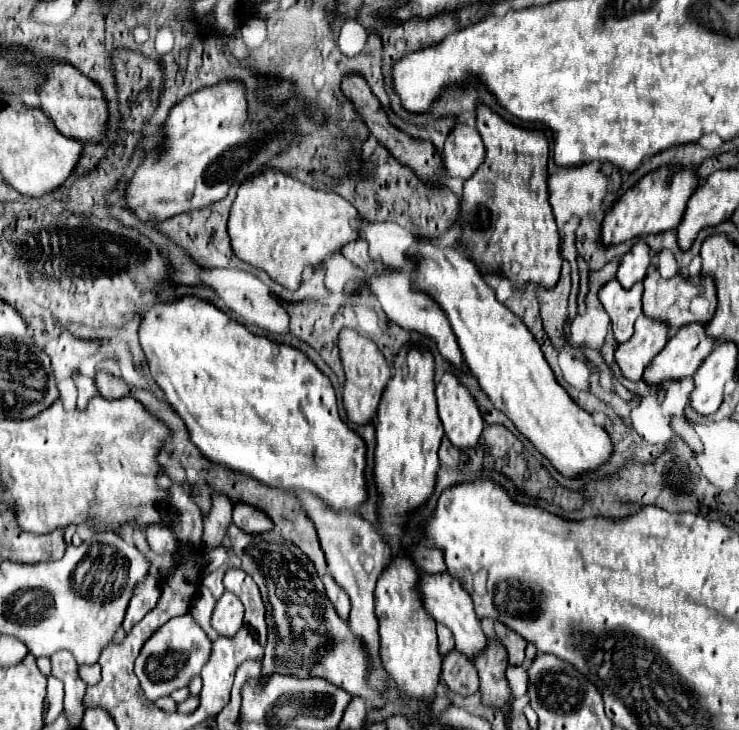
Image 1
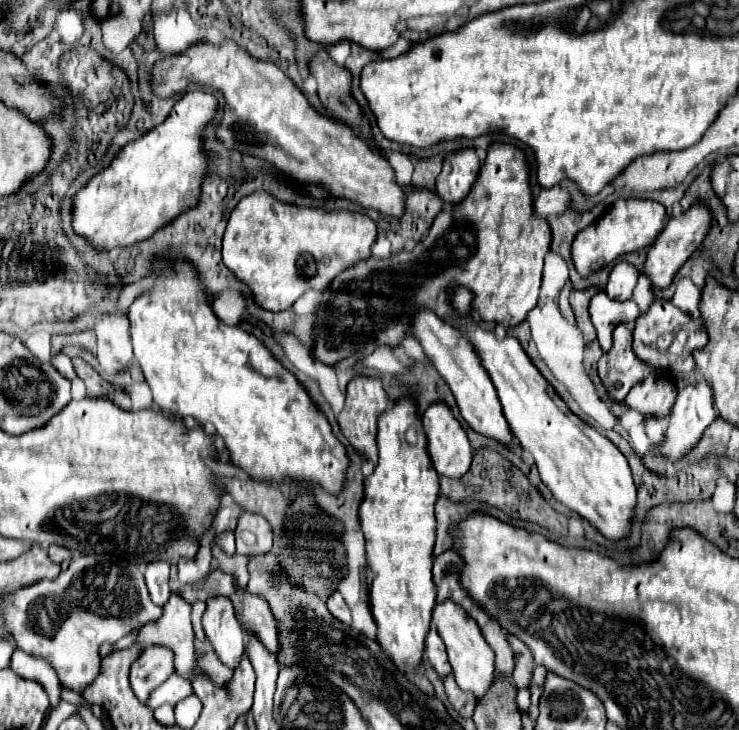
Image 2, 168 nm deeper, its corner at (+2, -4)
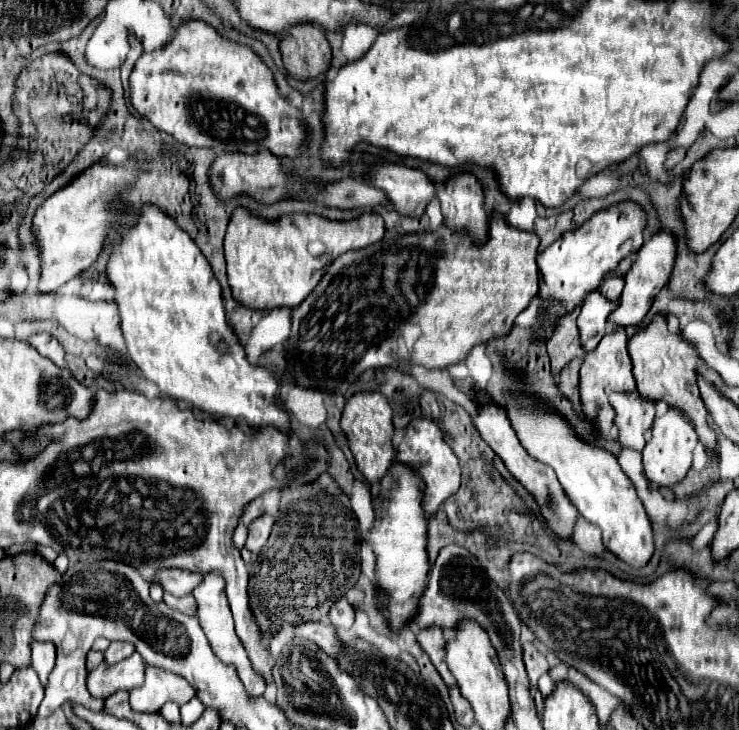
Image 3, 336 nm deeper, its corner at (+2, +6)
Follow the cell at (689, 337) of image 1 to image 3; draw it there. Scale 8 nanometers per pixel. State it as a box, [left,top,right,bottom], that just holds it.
[610,391,656,451]

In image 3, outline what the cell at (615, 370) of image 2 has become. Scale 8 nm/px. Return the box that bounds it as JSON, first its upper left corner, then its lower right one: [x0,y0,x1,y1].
[580,327,636,437]

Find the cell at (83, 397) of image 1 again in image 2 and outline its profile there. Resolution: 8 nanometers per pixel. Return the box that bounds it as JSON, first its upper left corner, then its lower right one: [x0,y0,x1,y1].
[50,353,76,379]

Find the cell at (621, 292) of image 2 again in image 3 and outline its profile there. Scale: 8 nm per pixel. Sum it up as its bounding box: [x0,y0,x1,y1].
[600,277,624,301]

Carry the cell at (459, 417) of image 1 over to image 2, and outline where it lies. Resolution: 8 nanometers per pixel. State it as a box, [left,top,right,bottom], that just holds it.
[422,403,472,479]

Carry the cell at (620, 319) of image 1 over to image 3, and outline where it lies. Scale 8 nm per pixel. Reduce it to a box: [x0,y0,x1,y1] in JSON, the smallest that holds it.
[578,291,620,351]

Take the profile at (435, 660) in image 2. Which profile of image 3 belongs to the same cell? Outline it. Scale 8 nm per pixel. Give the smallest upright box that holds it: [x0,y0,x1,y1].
[416,627,454,681]

